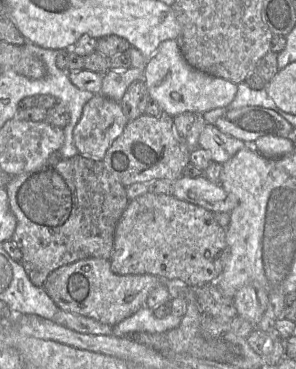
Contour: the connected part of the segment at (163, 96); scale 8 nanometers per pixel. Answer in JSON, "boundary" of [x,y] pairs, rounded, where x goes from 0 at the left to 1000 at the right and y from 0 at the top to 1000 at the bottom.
{"boundary":[[[598,108],[551,111],[503,157],[486,192],[486,222],[507,266],[524,271],[547,301],[588,317],[622,304],[693,306],[774,285],[801,252],[801,228],[689,198],[645,179],[618,154]]]}

